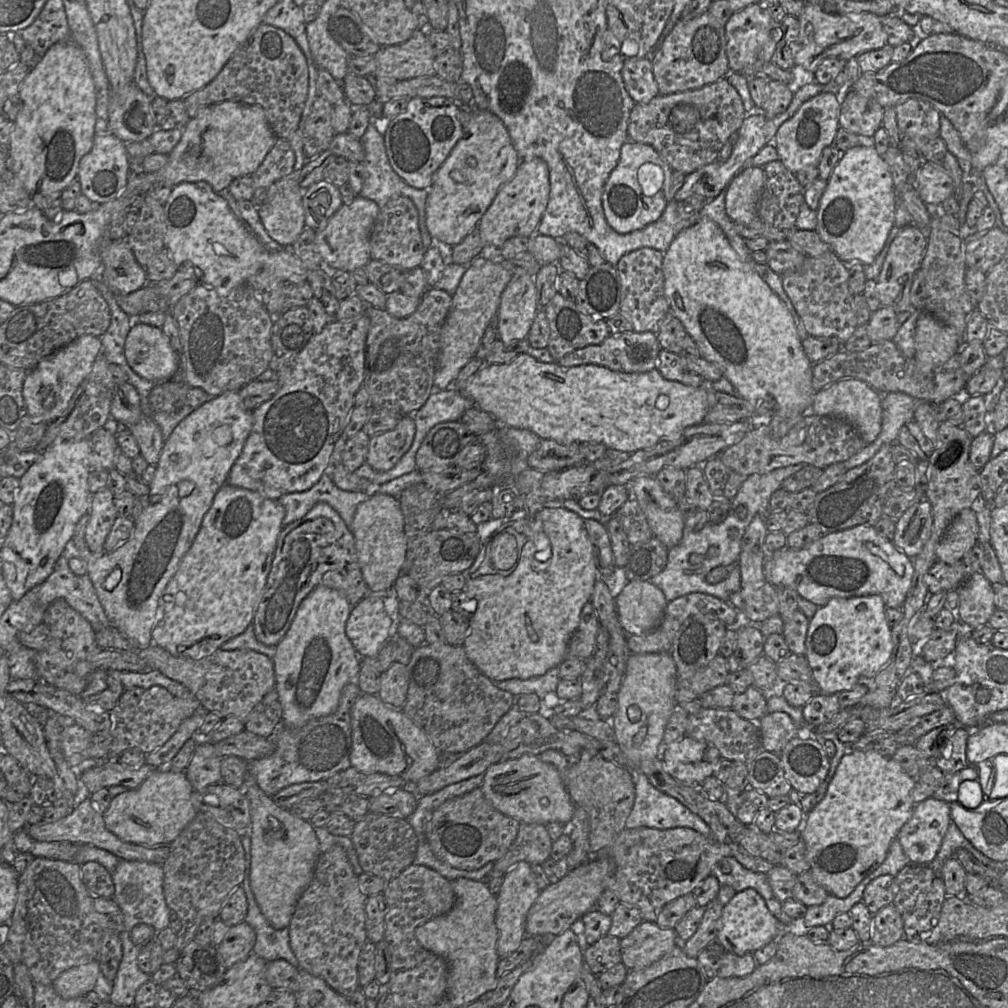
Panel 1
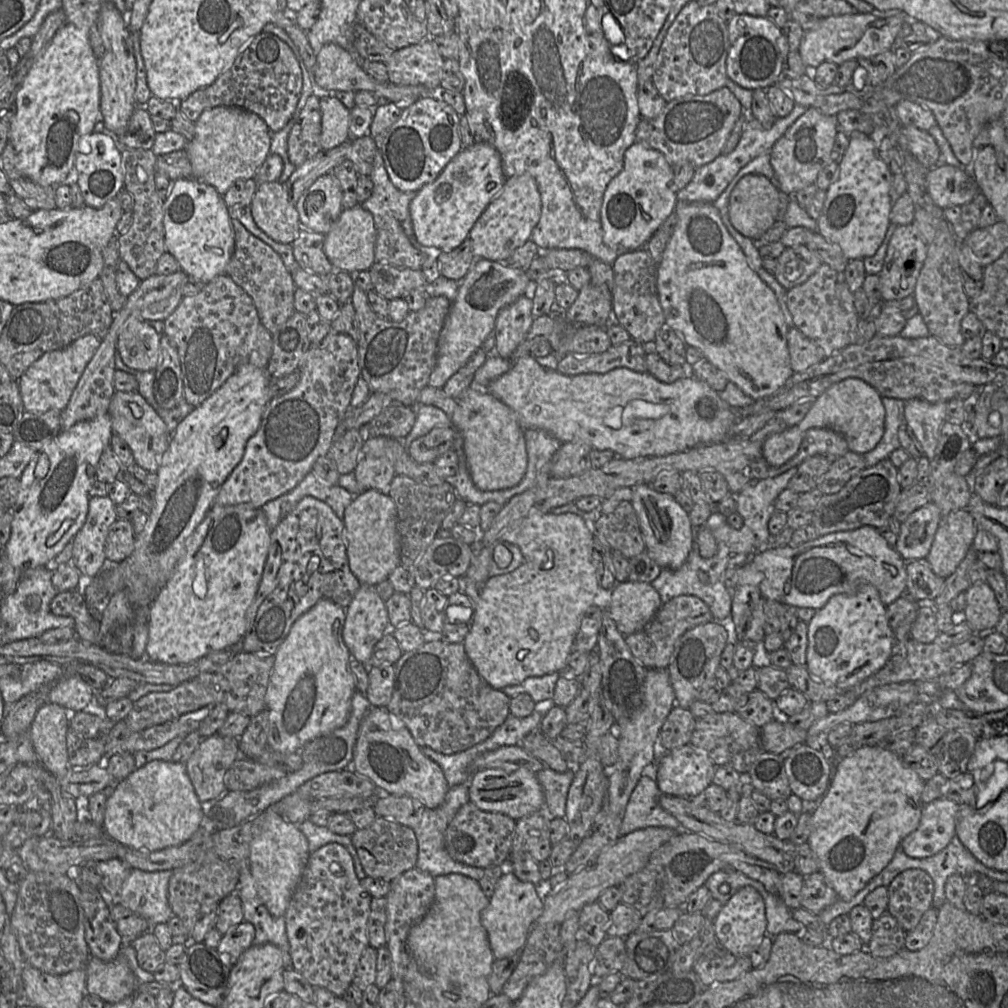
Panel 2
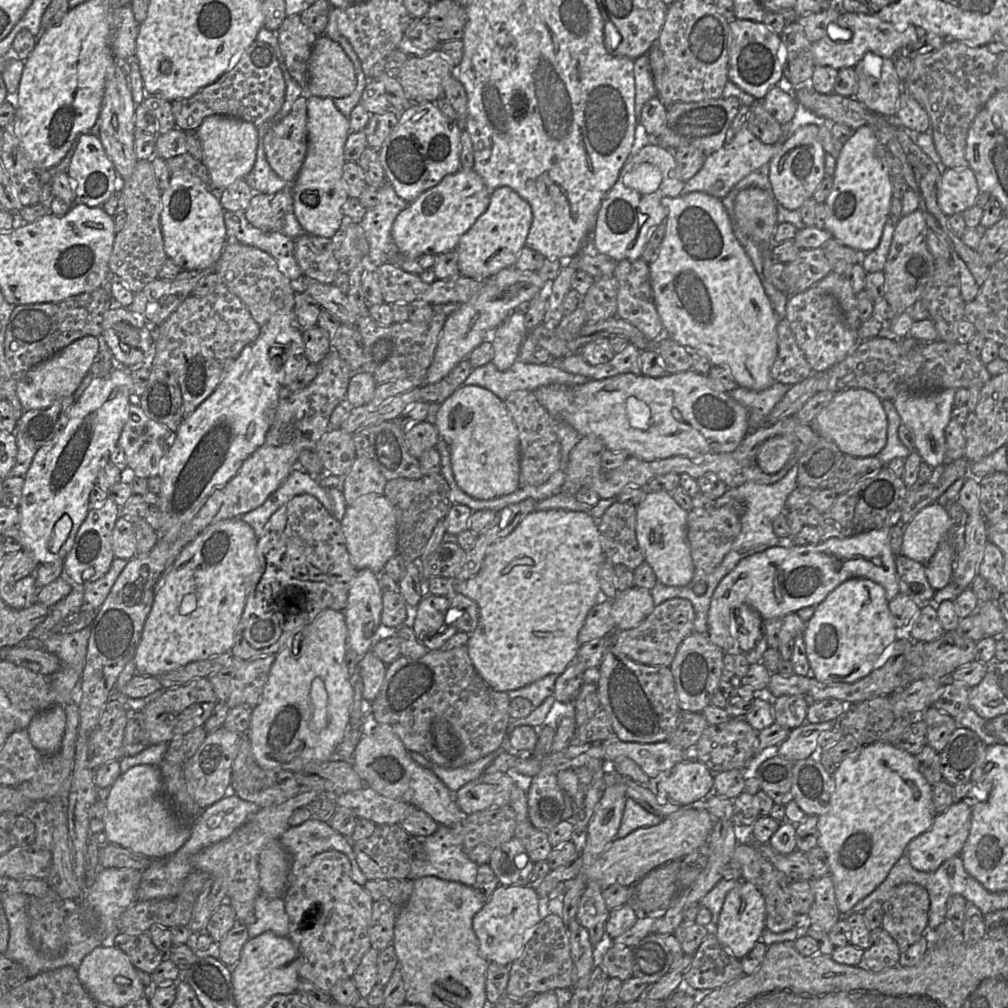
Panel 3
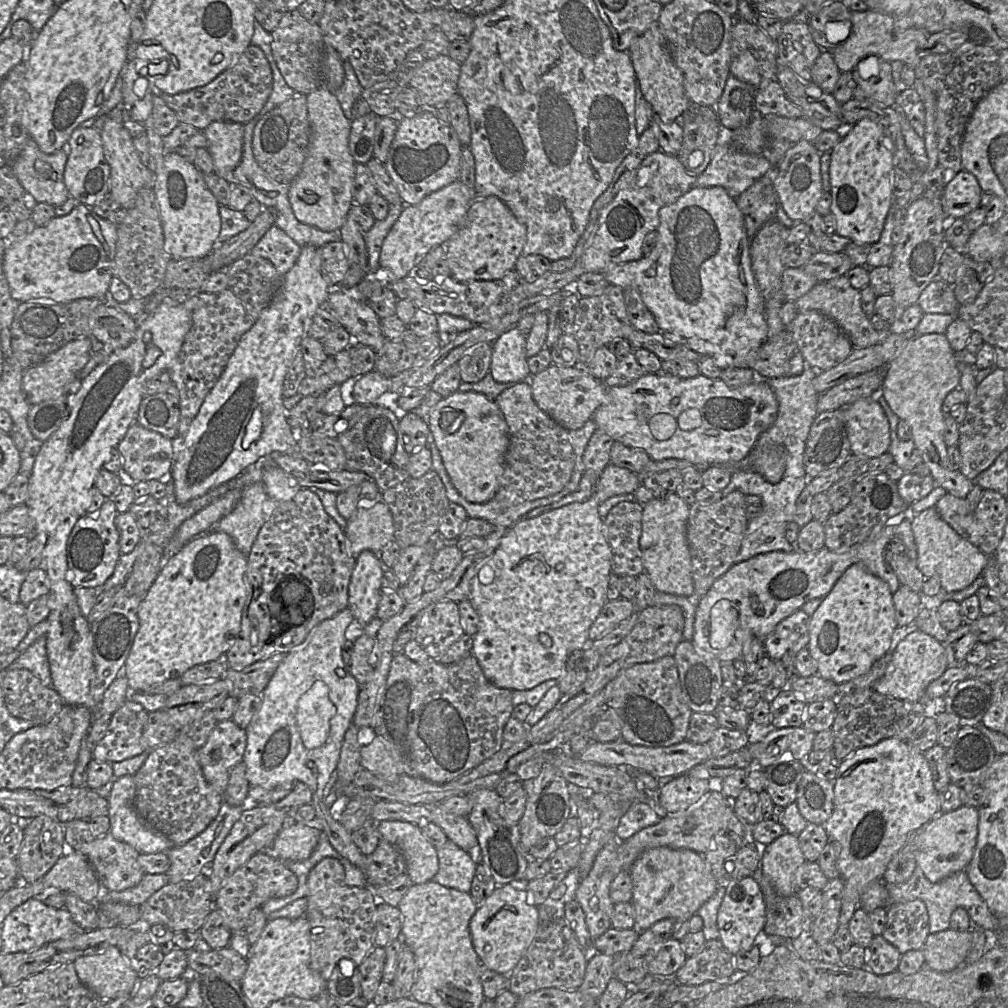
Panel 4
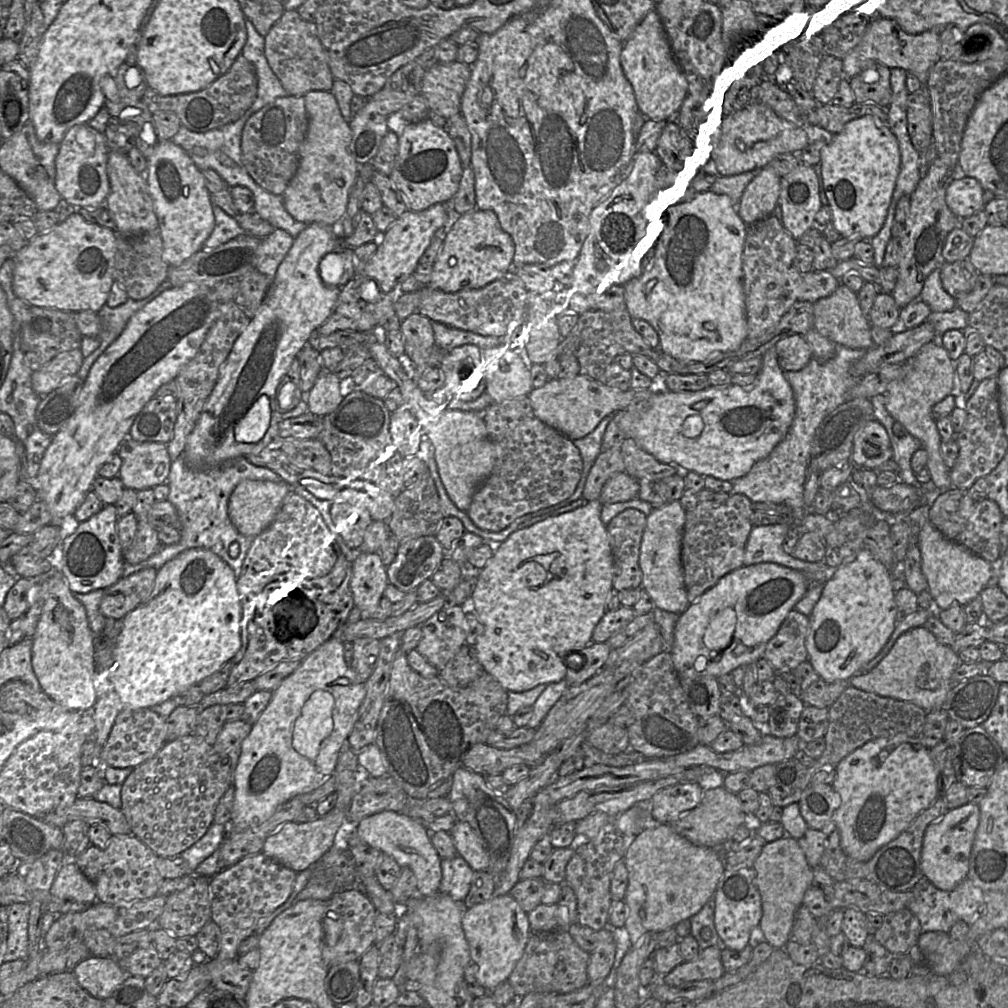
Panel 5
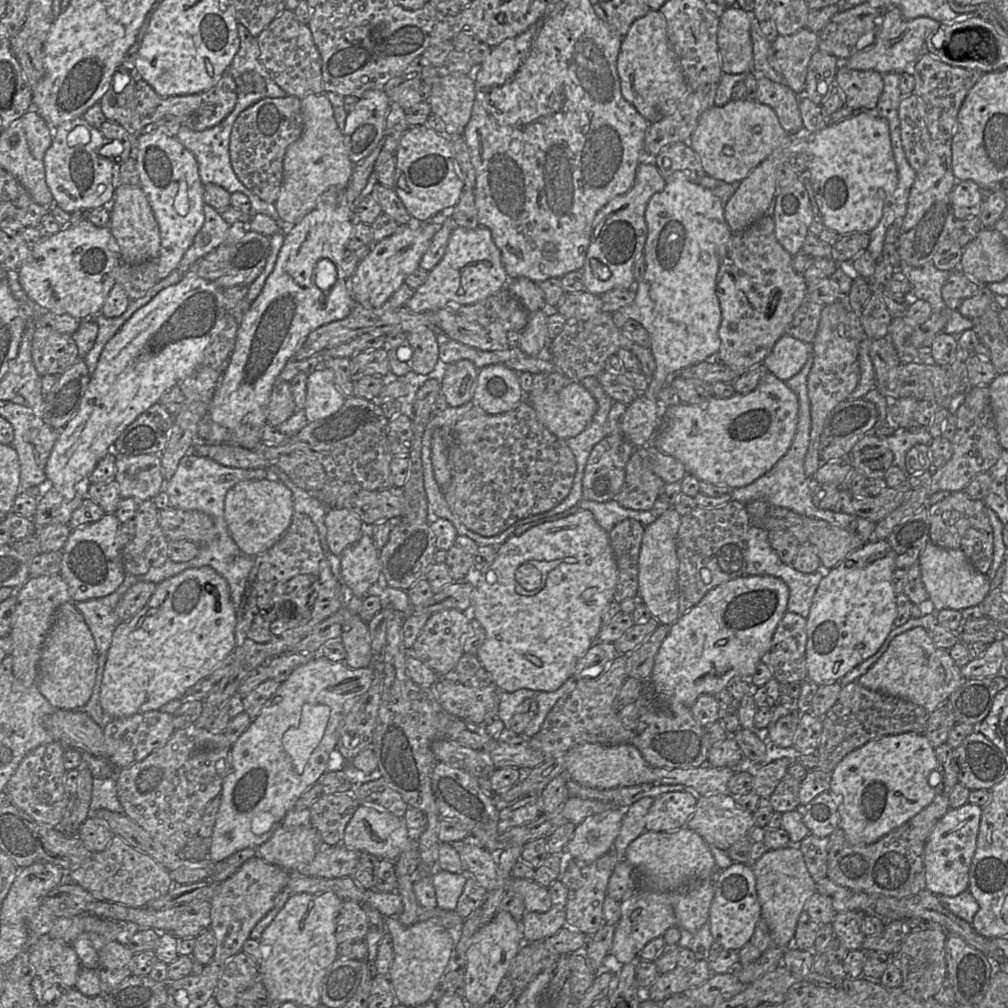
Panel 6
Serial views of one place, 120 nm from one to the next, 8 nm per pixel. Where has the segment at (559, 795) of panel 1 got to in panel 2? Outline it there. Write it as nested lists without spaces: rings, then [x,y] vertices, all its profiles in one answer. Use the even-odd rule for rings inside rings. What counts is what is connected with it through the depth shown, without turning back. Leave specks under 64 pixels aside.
[[[498,768],[482,769],[471,776],[468,785],[469,801],[479,809],[502,813],[515,821],[533,813],[542,812],[545,807],[543,789],[536,773],[527,768],[519,768],[513,772],[506,772]]]

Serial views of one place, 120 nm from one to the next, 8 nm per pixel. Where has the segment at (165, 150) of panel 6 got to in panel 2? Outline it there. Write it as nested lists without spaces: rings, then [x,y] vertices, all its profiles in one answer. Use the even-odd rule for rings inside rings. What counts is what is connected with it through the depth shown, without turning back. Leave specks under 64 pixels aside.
[[[177,179],[163,203],[163,227],[166,251],[177,261],[180,270],[207,284],[219,275],[226,275],[226,266],[235,247],[228,207],[217,190],[197,179]]]

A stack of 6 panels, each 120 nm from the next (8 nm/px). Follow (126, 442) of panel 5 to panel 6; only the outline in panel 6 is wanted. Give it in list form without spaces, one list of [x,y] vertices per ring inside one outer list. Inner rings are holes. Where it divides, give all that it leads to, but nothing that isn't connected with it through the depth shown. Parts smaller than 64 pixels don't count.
[[[114,455],[116,471],[113,479],[118,484],[121,499],[153,500],[164,489],[166,480],[162,474],[160,455]]]

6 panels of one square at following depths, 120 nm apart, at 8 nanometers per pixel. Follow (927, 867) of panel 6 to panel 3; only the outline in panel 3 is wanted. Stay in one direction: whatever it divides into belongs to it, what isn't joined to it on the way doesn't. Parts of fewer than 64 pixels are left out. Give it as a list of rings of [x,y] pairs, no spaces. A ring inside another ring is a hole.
[[[955,802],[944,812],[938,813],[932,826],[912,839],[906,848],[911,865],[922,872],[937,870],[946,860],[961,853],[971,827],[972,808]]]

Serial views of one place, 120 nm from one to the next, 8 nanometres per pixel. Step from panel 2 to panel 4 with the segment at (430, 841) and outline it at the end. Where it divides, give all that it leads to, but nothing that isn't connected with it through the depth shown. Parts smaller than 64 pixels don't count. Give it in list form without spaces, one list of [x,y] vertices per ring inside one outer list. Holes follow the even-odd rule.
[[[448,838],[446,843],[437,849],[437,856],[439,870],[432,880],[446,887],[470,892],[479,864],[475,854],[466,852]]]

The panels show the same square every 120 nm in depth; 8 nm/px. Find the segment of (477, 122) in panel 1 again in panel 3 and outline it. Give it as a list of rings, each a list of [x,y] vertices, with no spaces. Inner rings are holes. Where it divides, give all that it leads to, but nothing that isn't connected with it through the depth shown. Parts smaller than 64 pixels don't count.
[[[460,169],[445,176],[436,186],[418,196],[396,217],[391,236],[400,256],[414,259],[424,254],[437,256],[454,250],[460,238],[486,210],[491,191],[474,169]]]

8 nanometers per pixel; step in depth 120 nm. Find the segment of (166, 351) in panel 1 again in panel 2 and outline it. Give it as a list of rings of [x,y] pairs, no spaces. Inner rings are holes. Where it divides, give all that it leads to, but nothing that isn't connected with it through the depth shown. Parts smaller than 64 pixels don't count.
[[[128,317],[118,332],[116,351],[127,367],[155,371],[160,360],[160,338],[146,322]]]

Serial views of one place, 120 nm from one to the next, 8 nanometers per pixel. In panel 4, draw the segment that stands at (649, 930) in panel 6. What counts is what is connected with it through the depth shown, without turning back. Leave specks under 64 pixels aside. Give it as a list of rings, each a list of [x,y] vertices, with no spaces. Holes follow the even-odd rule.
[[[670,847],[652,848],[640,855],[628,870],[632,880],[631,903],[635,909],[635,924],[633,927],[635,931],[641,933],[655,922],[665,918],[672,918],[676,921],[689,920],[716,892],[719,882],[712,875],[703,855],[690,849],[675,849]]]

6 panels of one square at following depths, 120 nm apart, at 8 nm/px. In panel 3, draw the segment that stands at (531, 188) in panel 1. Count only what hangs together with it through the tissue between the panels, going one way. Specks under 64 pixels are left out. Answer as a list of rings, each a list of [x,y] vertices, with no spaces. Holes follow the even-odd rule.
[[[502,186],[492,190],[486,210],[460,238],[454,249],[458,255],[460,274],[485,281],[502,269],[514,266],[525,245],[532,218],[530,204],[513,189]]]

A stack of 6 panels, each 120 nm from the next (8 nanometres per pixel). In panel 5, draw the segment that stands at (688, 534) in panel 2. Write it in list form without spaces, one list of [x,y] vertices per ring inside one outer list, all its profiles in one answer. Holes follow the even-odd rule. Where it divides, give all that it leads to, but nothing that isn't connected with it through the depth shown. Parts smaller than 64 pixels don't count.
[[[679,500],[668,502],[660,508],[653,509],[646,518],[639,554],[639,566],[642,571],[641,588],[650,595],[655,607],[676,614],[684,612],[690,604],[687,599],[681,561],[682,534],[685,517],[686,511]]]

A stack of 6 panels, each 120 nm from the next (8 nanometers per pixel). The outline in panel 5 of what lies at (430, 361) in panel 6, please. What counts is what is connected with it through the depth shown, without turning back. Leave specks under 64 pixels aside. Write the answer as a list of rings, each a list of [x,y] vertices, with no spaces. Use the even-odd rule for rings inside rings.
[[[415,312],[401,322],[405,352],[416,368],[425,368],[426,360],[436,347],[432,321]]]

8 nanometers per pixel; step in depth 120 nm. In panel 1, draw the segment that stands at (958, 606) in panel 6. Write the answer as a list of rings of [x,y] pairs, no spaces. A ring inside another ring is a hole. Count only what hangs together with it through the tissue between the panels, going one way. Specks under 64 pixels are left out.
[[[927,499],[911,506],[896,521],[893,544],[913,559],[922,550],[932,530],[932,507]]]

